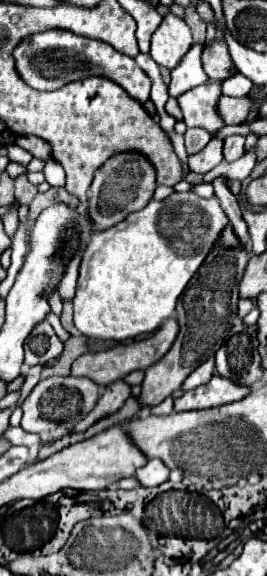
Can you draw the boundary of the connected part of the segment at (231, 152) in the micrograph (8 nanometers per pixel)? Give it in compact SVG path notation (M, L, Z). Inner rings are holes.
M229 135L229 137L225 137L223 139L223 157L225 157L225 161L239 159L245 153L243 145L245 145L245 139L241 135Z

